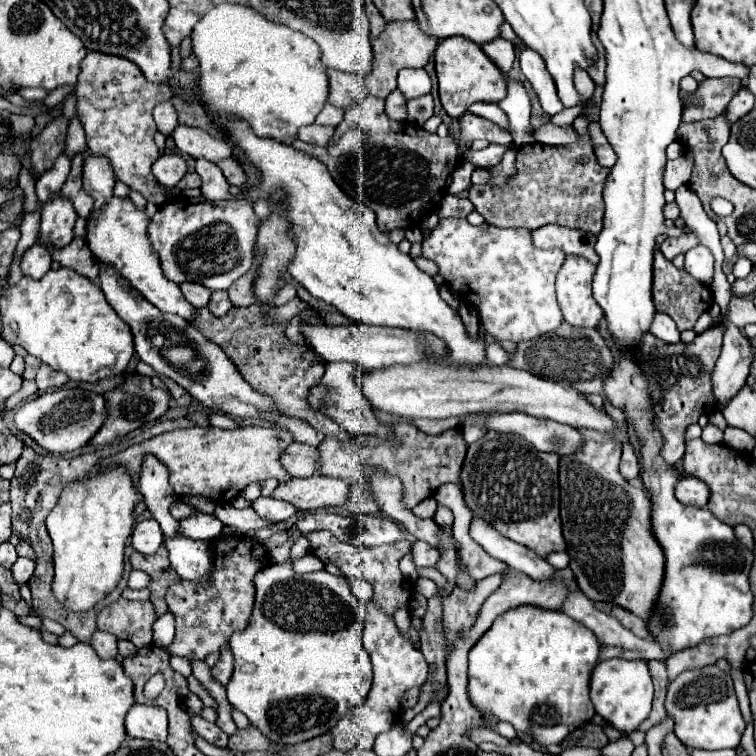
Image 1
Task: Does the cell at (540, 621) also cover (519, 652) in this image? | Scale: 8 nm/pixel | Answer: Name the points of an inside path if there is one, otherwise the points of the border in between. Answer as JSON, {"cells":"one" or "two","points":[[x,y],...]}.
{"cells":"one","points":[[534,639]]}

